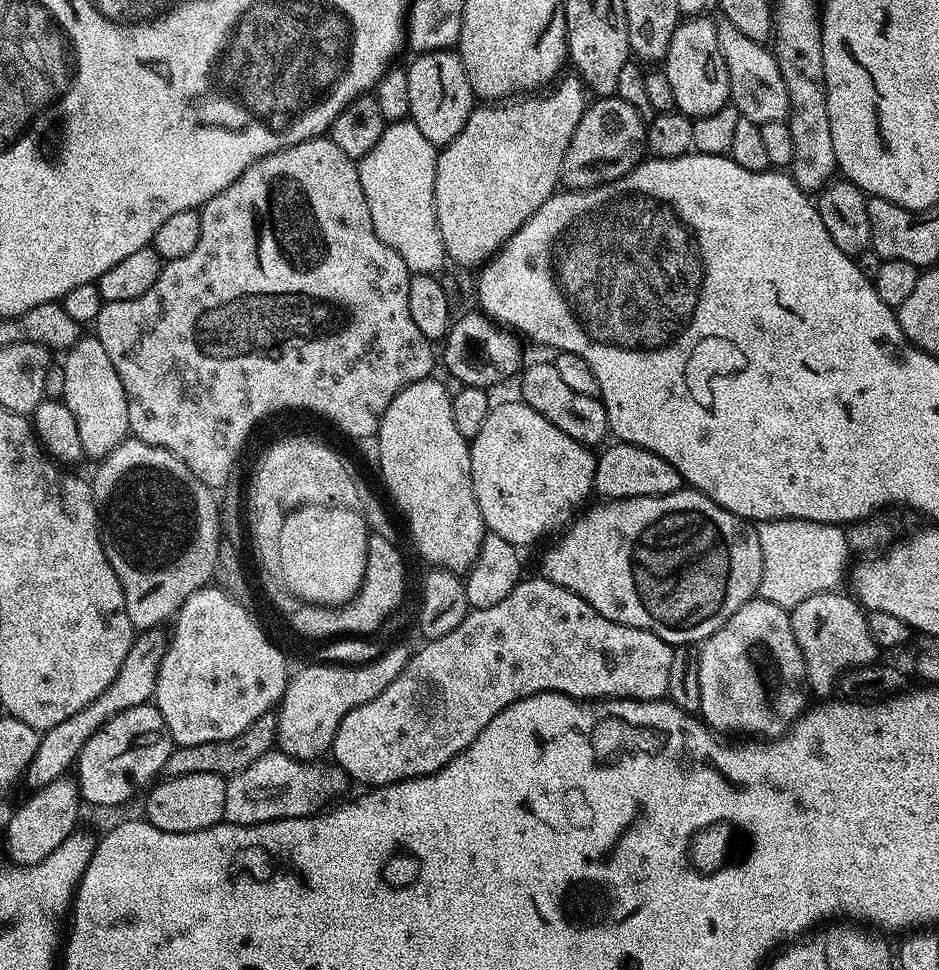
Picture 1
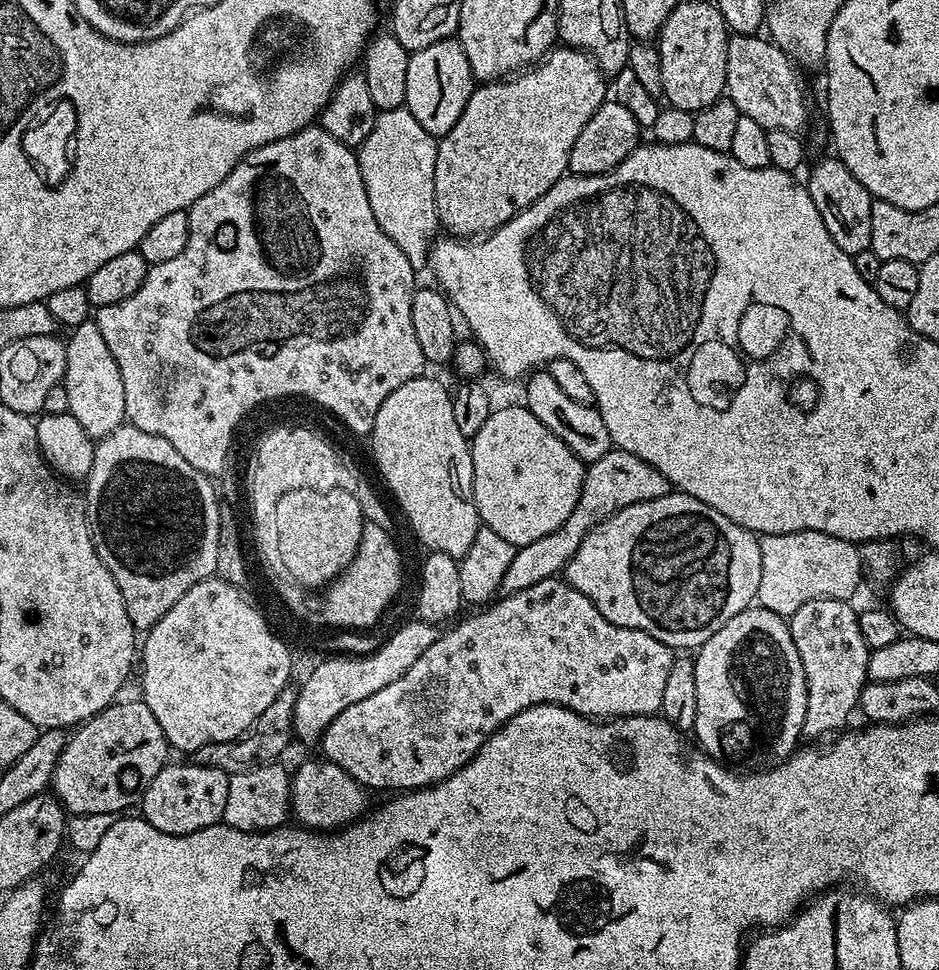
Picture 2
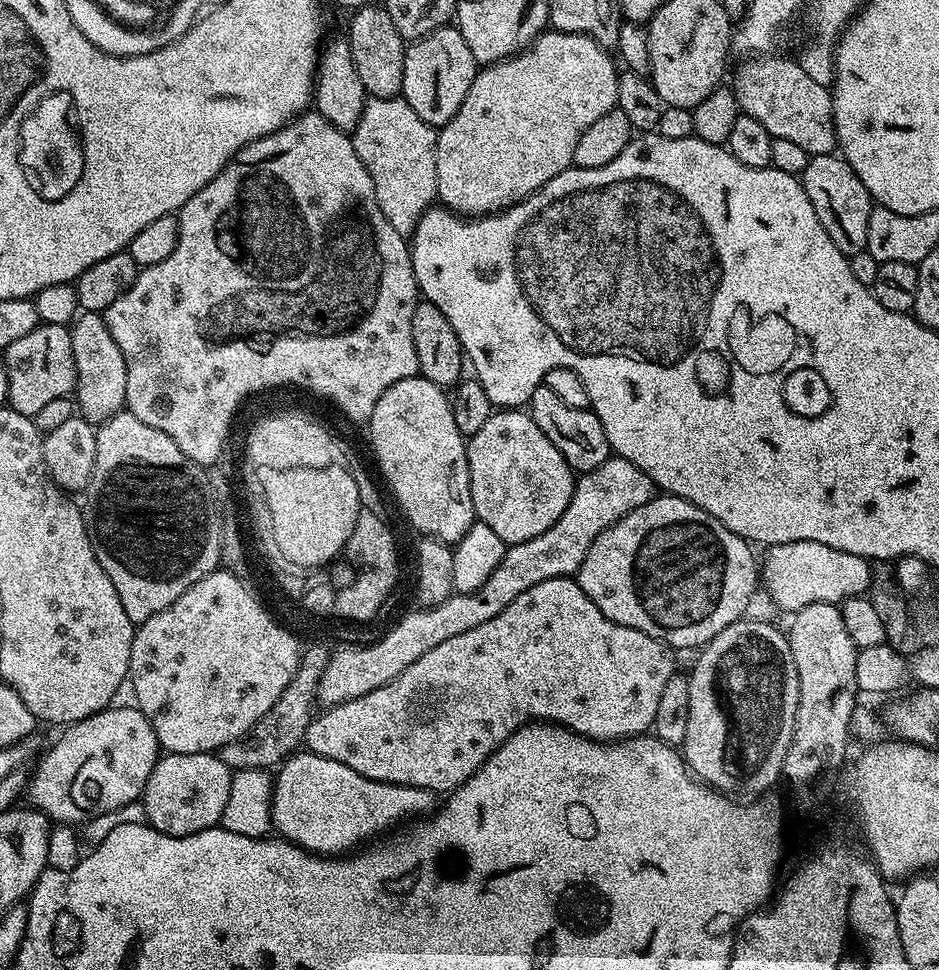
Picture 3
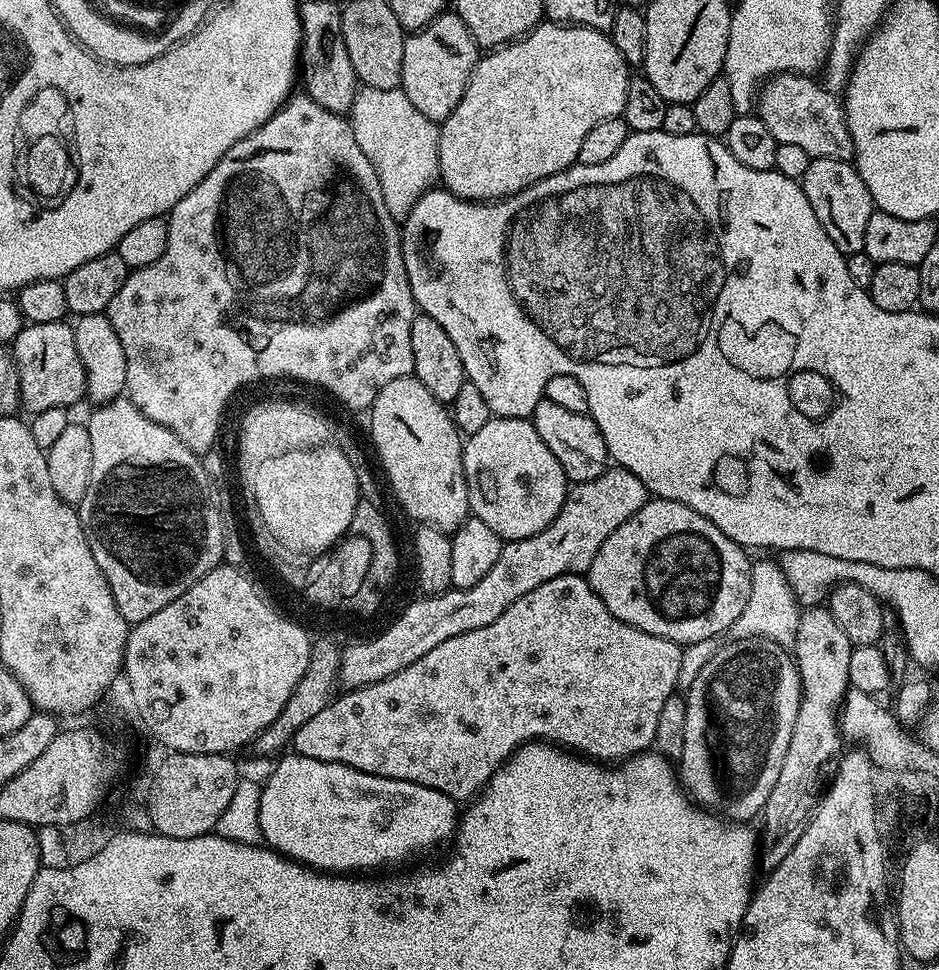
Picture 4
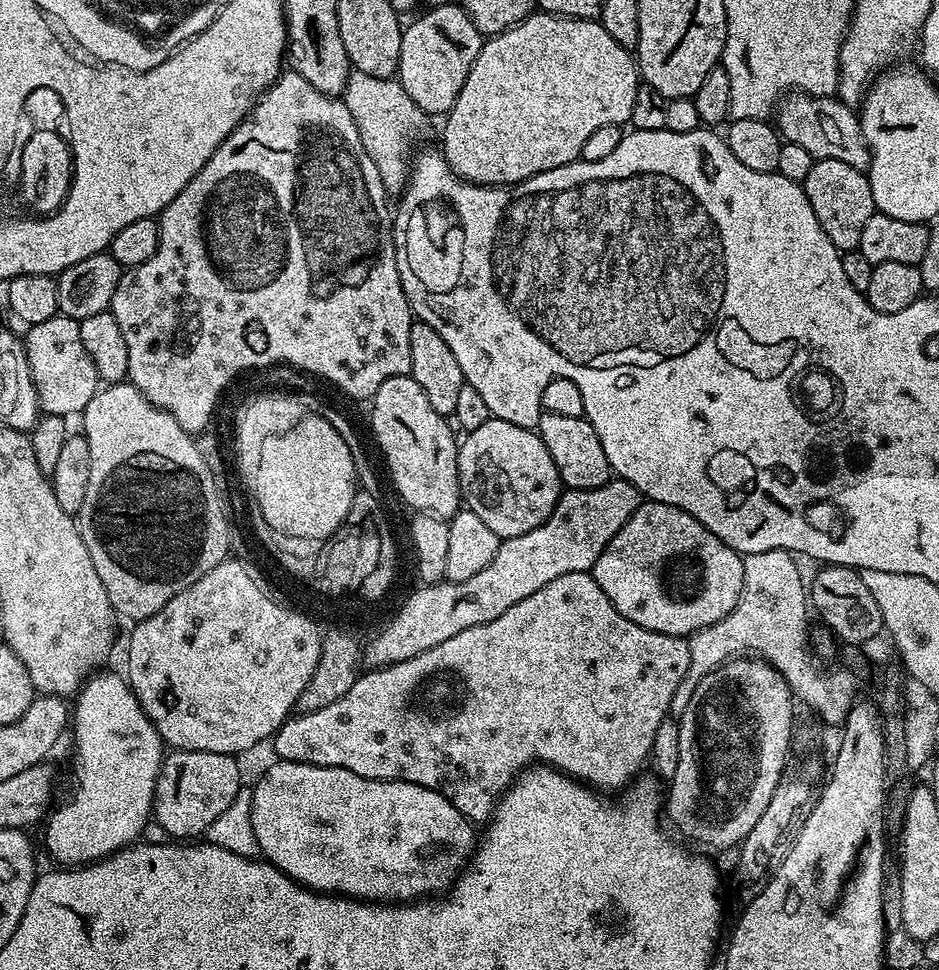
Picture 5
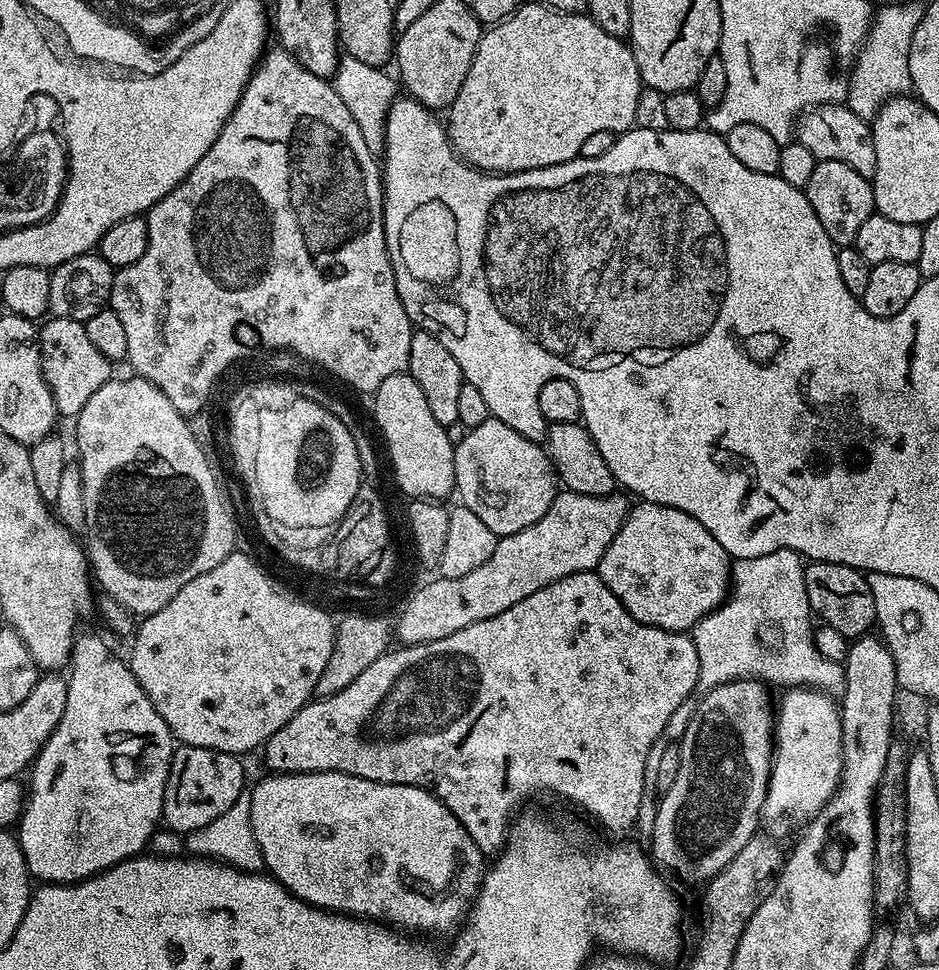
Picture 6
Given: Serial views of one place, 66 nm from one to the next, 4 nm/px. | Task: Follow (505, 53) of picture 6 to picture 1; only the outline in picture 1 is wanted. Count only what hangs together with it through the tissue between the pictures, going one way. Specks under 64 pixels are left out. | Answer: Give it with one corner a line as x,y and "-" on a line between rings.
576,74
568,75
561,75
547,90
540,90
535,94
524,94
519,98
508,98
503,102
484,102
479,106
473,107
472,113
466,118
466,126
462,126
460,133
449,144
445,144
439,149
436,157
434,198
436,199
436,213
438,214
438,230
442,230
444,250
447,259
451,263
453,260
454,263
461,264
464,268
474,267
473,269
487,264
496,255
499,248
532,217
534,210
538,210
538,206
542,206
542,202
546,202
558,191
564,151
566,146
570,146
570,138
574,138
574,130
578,130
578,122
590,103
590,92
585,87
584,81

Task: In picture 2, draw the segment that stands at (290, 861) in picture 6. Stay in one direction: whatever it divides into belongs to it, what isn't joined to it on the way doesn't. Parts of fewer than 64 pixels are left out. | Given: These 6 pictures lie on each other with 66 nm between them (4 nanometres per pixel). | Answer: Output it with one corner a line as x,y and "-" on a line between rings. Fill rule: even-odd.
317,758
308,760
297,772
290,776
292,782
291,815
295,823
309,830
335,830
353,823
365,815
369,807
366,789
346,770
342,770
330,760
-
368,804
368,805
367,805
-
365,807
365,808
364,808

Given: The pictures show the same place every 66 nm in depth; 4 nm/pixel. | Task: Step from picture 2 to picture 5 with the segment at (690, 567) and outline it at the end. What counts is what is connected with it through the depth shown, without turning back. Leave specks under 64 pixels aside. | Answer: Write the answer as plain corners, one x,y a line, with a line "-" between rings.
644,502
602,550
591,573
622,618
658,634
687,638
734,610
742,594
744,562
741,553
710,534
686,510

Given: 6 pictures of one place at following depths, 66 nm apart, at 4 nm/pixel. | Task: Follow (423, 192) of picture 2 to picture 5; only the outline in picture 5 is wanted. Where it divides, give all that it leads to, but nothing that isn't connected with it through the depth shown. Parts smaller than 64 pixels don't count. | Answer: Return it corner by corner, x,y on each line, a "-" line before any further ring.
349,71
342,99
350,110
350,118
354,118
354,126
358,126
358,138
362,138
366,154
370,154
374,166
378,166
382,186
389,197
399,197
408,184
410,157
414,152
412,139
423,134
424,127
430,123
429,117
416,105
414,98
406,94
396,78
373,78
371,74

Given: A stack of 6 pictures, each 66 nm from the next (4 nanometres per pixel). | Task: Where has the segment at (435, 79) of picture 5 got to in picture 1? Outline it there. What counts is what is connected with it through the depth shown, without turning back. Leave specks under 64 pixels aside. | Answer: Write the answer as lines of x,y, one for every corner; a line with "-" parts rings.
445,50
442,52
422,52
415,57
412,65
407,65
406,71
410,82
410,110
408,115
412,123
426,134
426,138
437,146
449,144
466,126
466,118
474,107
474,93
470,86
470,78
466,78
464,64
460,61
459,51

